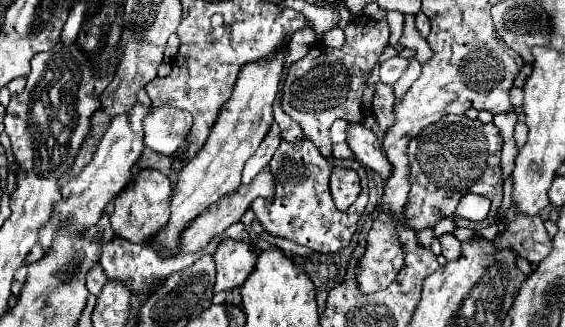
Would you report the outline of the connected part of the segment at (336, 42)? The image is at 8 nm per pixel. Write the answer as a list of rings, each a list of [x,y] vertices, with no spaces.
[[[333,26],[331,30],[327,30],[323,34],[323,44],[329,46],[329,48],[341,48],[345,44],[345,34],[339,26]]]

